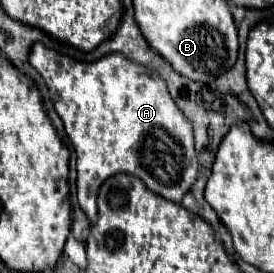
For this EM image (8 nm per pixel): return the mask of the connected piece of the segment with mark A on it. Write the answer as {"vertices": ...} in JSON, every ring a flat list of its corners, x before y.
{"vertices":[[36,42,32,46,30,64,42,74,50,90,54,108,58,116,62,118,66,134,76,150,78,204,86,212,92,224,96,222,96,196,98,196,100,184,106,178,120,174,120,172,140,178,152,192,168,198,170,202,182,200,182,196,190,190,190,186,194,184,198,176,198,160,194,152,192,124,178,110,176,102,172,100,166,88,166,82,156,72,124,58,124,54,106,54,100,60,90,62,90,64,74,62,68,56,46,48,42,42]]}

